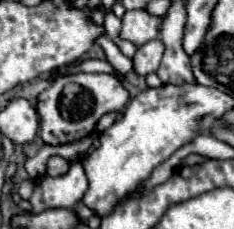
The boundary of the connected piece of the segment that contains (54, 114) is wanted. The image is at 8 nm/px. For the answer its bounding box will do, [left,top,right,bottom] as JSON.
[36,73,128,145]

